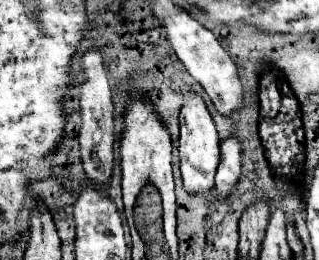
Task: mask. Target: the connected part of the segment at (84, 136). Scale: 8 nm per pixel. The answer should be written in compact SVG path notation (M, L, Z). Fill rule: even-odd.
M92 49L82 55L84 75L86 81L80 85L80 107L82 107L82 127L78 131L80 151L82 151L82 163L86 175L102 185L108 183L112 177L112 165L114 165L114 105L112 105L112 93L106 69L102 65L102 55L98 49Z

